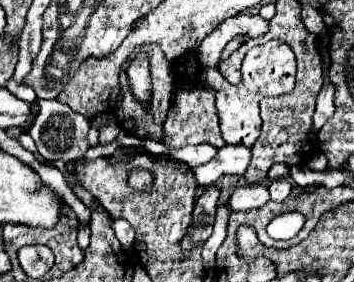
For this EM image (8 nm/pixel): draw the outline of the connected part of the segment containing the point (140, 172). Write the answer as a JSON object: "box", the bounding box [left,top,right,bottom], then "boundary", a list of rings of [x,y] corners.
{"box":[127,168,155,192],"boundary":[[[133,168],[127,176],[127,184],[139,192],[145,192],[153,184],[153,180],[155,180],[153,172],[143,170],[143,168]]]}

